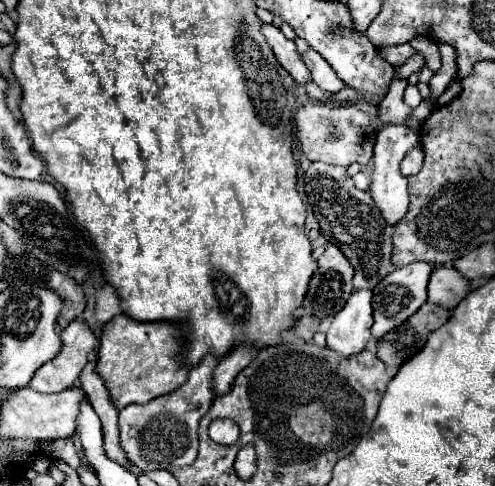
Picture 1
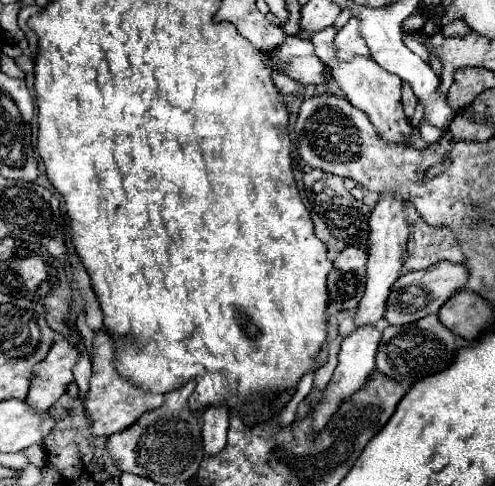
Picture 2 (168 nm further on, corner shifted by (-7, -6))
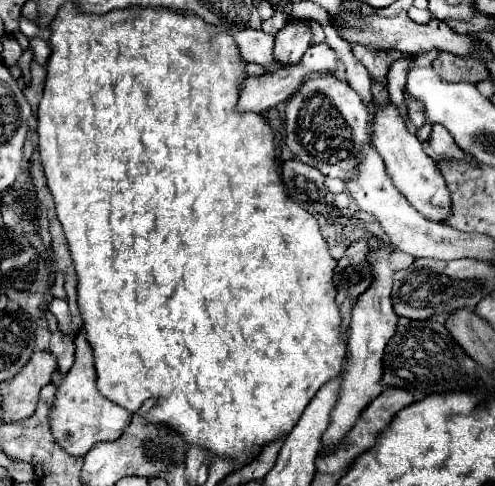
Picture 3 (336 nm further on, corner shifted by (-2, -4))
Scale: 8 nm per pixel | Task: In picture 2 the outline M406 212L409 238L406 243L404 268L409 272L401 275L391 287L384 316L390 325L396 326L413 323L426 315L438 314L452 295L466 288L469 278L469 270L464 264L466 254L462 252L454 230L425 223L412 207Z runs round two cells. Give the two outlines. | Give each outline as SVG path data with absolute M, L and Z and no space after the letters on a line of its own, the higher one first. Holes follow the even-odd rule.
M409 207L406 212L409 238L406 243L404 268L410 272L419 271L440 262L460 264L466 262L466 254L462 252L454 230L425 223L417 210L412 207Z
M453 262L435 263L419 271L410 271L401 275L389 292L384 319L390 325L413 323L426 315L438 314L443 304L458 291L466 288L469 270L465 264Z

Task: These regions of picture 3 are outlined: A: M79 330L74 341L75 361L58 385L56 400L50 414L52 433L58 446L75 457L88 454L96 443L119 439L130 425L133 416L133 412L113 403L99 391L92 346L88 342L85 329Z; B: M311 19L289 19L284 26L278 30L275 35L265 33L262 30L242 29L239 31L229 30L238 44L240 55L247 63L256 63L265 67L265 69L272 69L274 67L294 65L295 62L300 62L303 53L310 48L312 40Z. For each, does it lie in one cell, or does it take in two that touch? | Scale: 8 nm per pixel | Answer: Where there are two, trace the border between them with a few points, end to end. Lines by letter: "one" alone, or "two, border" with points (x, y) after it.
A: one
B: two, border (274, 35), (273, 53), (280, 64)

